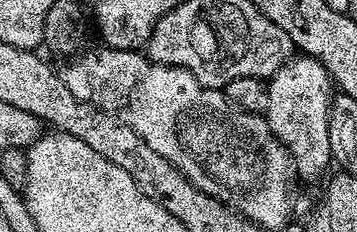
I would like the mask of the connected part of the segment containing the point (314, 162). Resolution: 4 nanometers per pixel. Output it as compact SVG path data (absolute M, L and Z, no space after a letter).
M291 56L274 76L269 78L268 107L264 116L274 137L290 152L299 178L318 177L331 164L330 115L332 112L332 82L328 71L314 57Z

